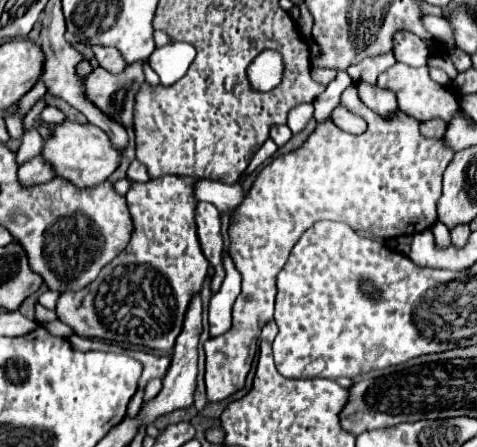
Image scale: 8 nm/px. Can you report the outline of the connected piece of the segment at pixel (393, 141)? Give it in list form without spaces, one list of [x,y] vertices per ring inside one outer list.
[[[348,86],[340,104],[362,116],[368,122],[368,130],[364,134],[350,134],[340,130],[330,118],[320,122],[316,130],[306,138],[306,142],[292,152],[276,156],[268,166],[264,166],[240,206],[234,210],[230,218],[228,238],[230,238],[230,256],[236,268],[242,274],[242,292],[234,302],[234,322],[232,328],[218,336],[210,338],[204,344],[206,350],[206,394],[210,402],[220,402],[232,396],[236,390],[244,386],[244,380],[250,372],[254,357],[250,356],[250,348],[256,349],[255,342],[260,330],[274,320],[274,296],[276,296],[276,276],[288,260],[292,246],[298,242],[304,230],[308,230],[316,220],[336,220],[348,224],[352,230],[372,232],[374,238],[388,240],[400,236],[414,236],[430,228],[436,222],[436,204],[442,194],[442,172],[452,160],[454,152],[444,146],[438,138],[424,138],[418,132],[418,122],[410,116],[394,116],[392,120],[384,120],[376,116],[358,96],[356,86]]]

